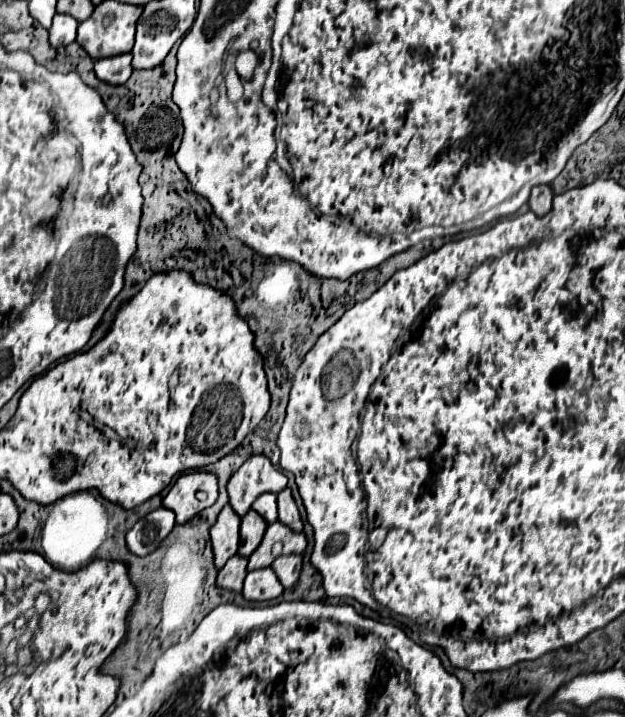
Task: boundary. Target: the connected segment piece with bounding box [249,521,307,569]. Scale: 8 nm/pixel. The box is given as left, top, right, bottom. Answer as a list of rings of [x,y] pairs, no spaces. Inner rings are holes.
[[[275,521],[267,527],[261,545],[249,557],[249,569],[261,569],[273,563],[279,555],[285,553],[305,553],[307,539],[303,533],[291,531],[287,525]]]

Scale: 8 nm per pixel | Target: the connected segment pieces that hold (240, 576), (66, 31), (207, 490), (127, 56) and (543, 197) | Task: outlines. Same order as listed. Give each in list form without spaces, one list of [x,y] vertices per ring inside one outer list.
[[[235,555],[219,571],[217,585],[223,587],[223,589],[229,589],[229,591],[241,591],[245,575],[247,575],[247,559]]]
[[[55,15],[53,25],[49,29],[49,43],[51,47],[69,45],[75,41],[77,35],[77,21],[71,15]]]
[[[207,471],[181,475],[163,499],[163,505],[175,511],[177,523],[187,523],[199,511],[217,501],[217,479]]]
[[[121,53],[113,57],[103,57],[95,61],[95,75],[99,79],[111,83],[111,85],[121,85],[131,77],[131,53]]]
[[[539,185],[539,187],[535,187],[533,191],[531,191],[531,199],[529,199],[529,207],[531,207],[531,211],[535,213],[535,215],[547,215],[549,211],[551,211],[551,207],[553,207],[553,197],[555,197],[555,193],[553,193],[553,189],[549,187],[549,185]]]

